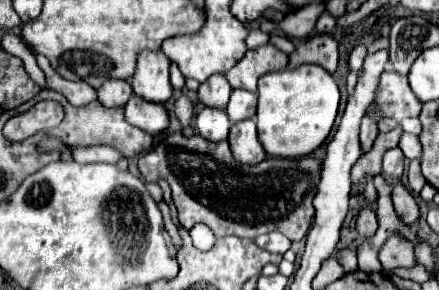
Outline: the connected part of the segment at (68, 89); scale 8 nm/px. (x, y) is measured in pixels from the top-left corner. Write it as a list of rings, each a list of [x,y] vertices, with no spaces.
[[[36,54],[36,62],[38,66],[44,70],[46,74],[46,82],[48,82],[48,88],[50,90],[56,90],[60,92],[62,96],[66,96],[66,100],[72,104],[72,106],[86,106],[90,102],[96,100],[96,90],[92,86],[88,86],[86,82],[70,82],[70,80],[64,80],[48,62],[48,58],[44,54]]]

